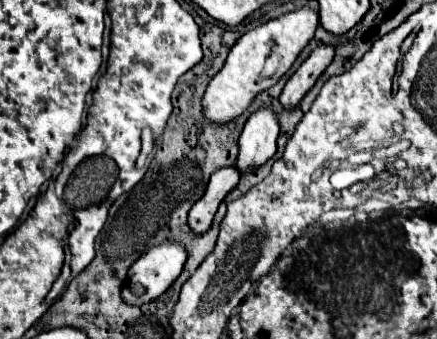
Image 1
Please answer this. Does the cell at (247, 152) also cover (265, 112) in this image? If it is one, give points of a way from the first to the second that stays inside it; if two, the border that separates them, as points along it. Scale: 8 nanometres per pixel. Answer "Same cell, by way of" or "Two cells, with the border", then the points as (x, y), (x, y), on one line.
Same cell, by way of (259, 133)

